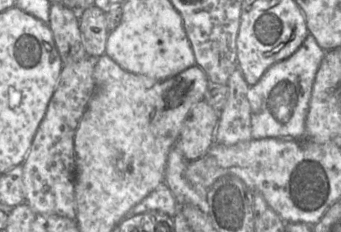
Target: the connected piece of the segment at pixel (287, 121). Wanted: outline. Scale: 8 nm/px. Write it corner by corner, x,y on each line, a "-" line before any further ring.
309,34
292,56
271,66
256,84
250,86
248,100
252,139
305,138
305,121
313,84
324,56
325,51

